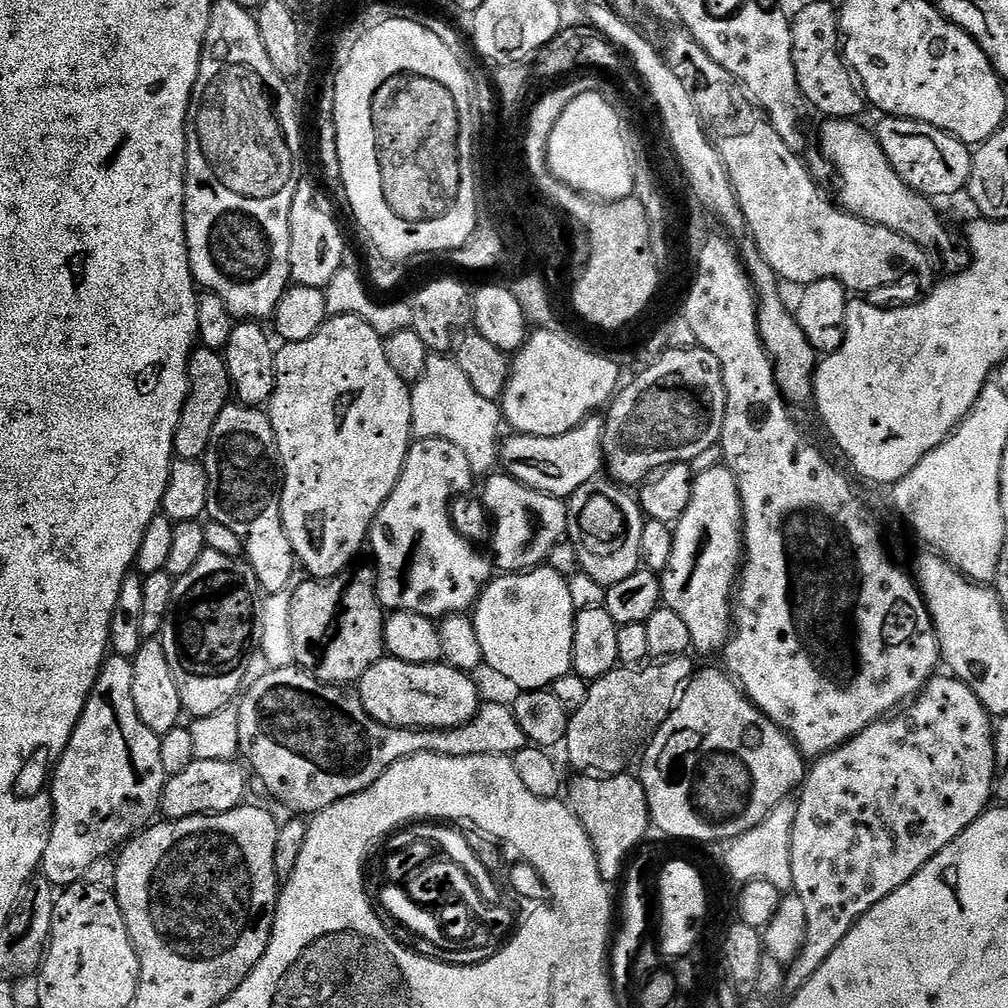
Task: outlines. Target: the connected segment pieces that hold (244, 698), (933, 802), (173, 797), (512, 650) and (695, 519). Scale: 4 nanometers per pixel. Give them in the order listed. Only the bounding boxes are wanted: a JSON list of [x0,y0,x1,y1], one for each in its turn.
[[238,666,530,814],[784,674,996,994],[160,759,250,820],[474,566,576,692],[662,466,746,653]]

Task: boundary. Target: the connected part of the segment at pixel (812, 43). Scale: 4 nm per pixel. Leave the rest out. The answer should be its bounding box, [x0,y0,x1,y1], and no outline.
[792,4,866,120]

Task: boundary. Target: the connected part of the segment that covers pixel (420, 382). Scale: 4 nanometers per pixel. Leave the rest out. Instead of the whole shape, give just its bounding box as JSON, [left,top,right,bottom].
[411,354,501,473]

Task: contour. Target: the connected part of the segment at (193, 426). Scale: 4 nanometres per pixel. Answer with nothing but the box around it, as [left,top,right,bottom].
[174,347,233,461]

